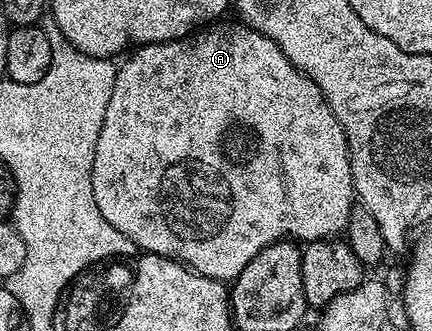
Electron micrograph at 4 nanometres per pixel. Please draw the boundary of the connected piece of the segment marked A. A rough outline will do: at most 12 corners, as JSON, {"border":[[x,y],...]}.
{"border":[[218,21],[118,66],[99,213],[232,281],[340,236],[349,139]]}

